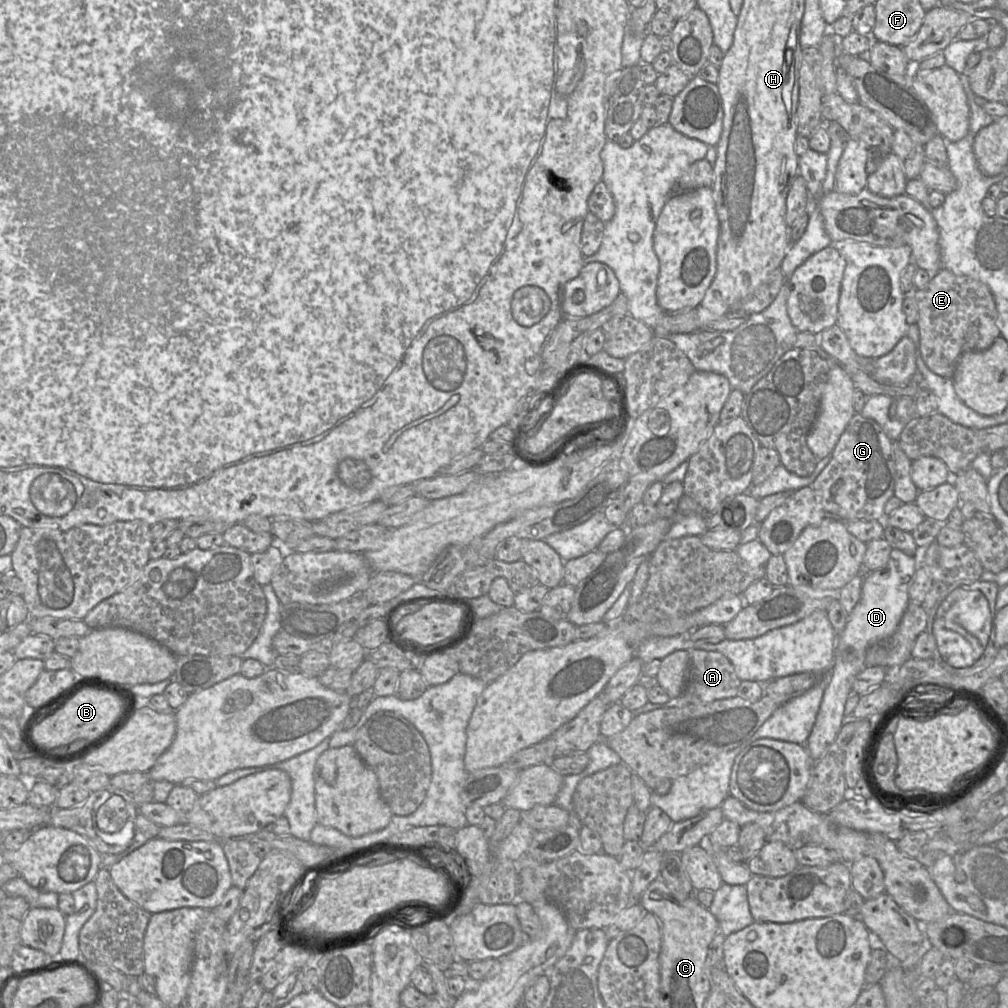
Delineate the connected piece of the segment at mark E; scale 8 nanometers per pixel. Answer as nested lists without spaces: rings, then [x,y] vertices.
[[[941,269],[924,288],[915,289],[913,296],[918,307],[920,355],[926,366],[941,377],[953,377],[963,353],[986,350],[1001,336],[995,300],[983,282]]]

